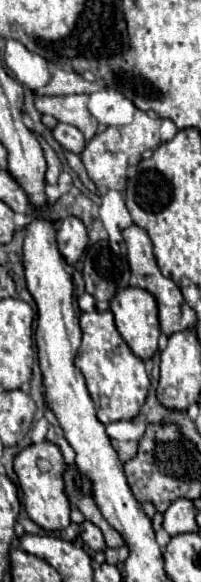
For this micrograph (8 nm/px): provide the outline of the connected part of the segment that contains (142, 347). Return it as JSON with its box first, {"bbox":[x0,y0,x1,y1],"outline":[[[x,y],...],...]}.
{"bbox":[110,288,158,360],"outline":[[[124,288],[110,302],[110,310],[116,318],[116,328],[130,350],[142,358],[150,360],[158,352],[158,310],[156,300],[142,288]]]}

